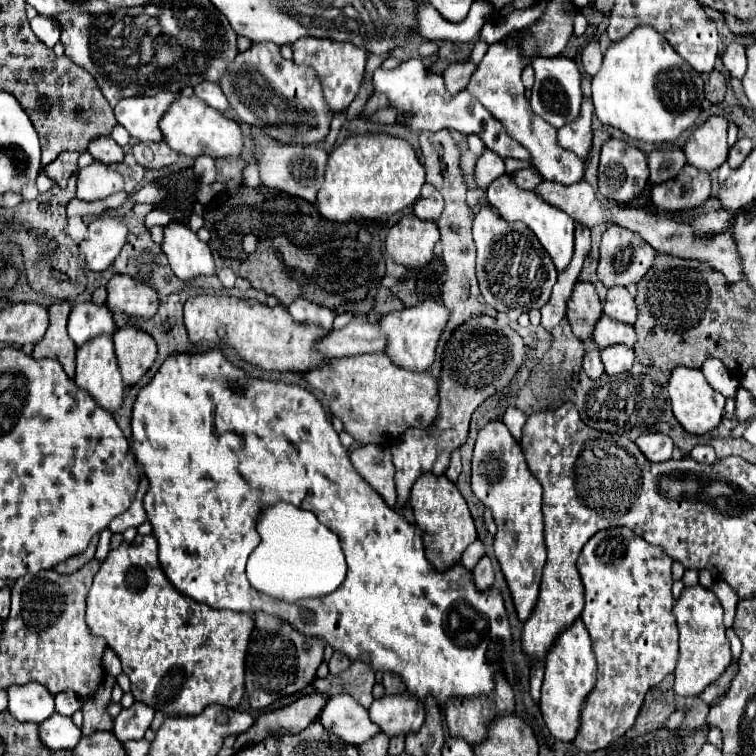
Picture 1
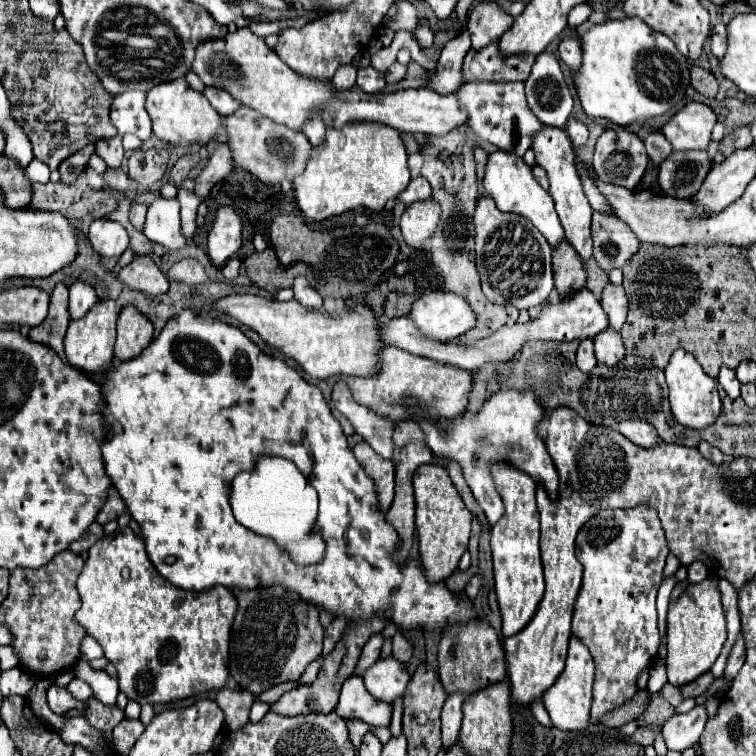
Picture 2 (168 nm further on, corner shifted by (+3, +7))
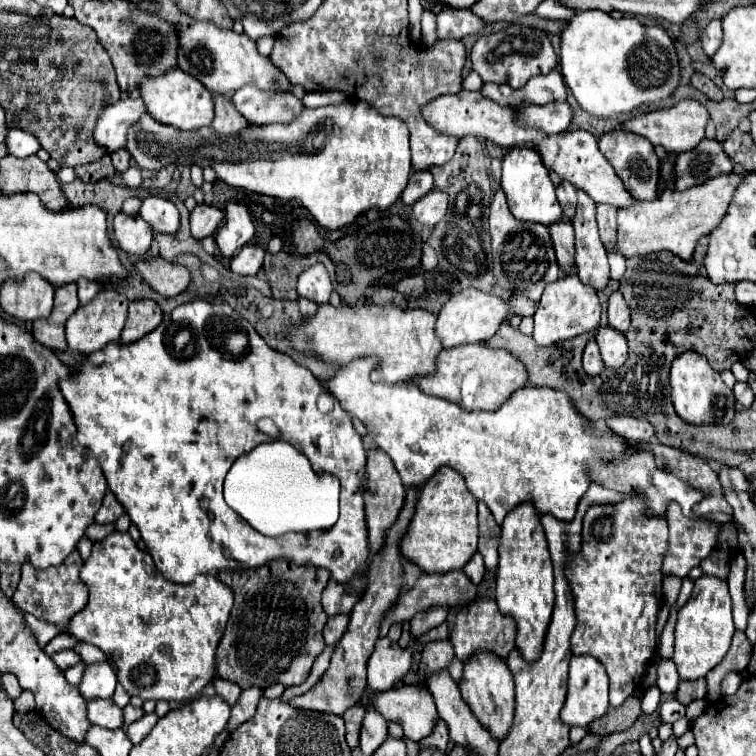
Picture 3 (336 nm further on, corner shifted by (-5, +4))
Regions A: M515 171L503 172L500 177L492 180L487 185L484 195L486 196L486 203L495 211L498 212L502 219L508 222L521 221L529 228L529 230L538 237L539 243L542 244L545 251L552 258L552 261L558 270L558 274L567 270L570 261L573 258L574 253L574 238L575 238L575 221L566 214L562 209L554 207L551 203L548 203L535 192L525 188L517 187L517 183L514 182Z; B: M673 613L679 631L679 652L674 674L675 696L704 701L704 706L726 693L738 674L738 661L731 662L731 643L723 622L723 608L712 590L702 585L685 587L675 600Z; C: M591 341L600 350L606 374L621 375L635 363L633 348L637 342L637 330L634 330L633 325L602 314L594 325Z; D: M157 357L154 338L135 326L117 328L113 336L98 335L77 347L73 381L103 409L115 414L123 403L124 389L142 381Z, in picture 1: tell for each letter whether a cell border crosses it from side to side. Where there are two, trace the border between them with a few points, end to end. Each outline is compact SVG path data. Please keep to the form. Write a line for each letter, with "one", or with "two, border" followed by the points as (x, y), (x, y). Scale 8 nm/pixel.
A: one
B: two, border (731, 662), (721, 675), (696, 697)
C: two, border (632, 348), (619, 343), (610, 344), (600, 350)
D: two, border (113, 336), (114, 354), (121, 379), (125, 386)

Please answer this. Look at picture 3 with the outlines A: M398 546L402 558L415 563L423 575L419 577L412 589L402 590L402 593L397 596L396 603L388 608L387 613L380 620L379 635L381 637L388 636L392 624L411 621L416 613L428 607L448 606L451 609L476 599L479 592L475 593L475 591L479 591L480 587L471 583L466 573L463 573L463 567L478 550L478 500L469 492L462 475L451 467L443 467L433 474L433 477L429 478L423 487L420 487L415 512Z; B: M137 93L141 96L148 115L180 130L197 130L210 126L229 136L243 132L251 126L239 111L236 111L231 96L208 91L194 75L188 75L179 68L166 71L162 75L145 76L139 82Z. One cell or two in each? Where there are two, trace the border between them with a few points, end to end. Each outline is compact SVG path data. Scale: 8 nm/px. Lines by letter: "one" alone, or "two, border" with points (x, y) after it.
A: two, border (462, 570), (453, 569), (444, 573), (423, 573)
B: two, border (212, 92), (213, 116), (210, 126)

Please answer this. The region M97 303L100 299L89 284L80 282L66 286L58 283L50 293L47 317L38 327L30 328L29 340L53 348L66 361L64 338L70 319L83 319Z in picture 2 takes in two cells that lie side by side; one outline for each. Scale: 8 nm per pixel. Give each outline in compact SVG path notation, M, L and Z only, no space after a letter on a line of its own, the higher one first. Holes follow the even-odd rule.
M87 283L68 286L68 311L70 319L79 320L87 315L95 304L100 303L94 288Z
M58 283L50 293L47 317L38 327L30 328L28 338L31 342L43 343L48 348L53 348L57 355L66 361L64 338L69 323L68 286Z

